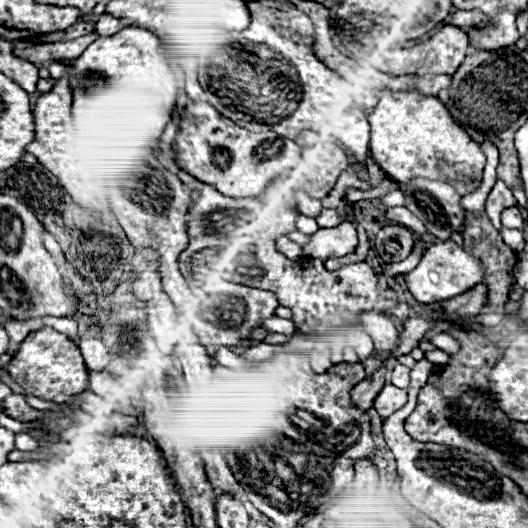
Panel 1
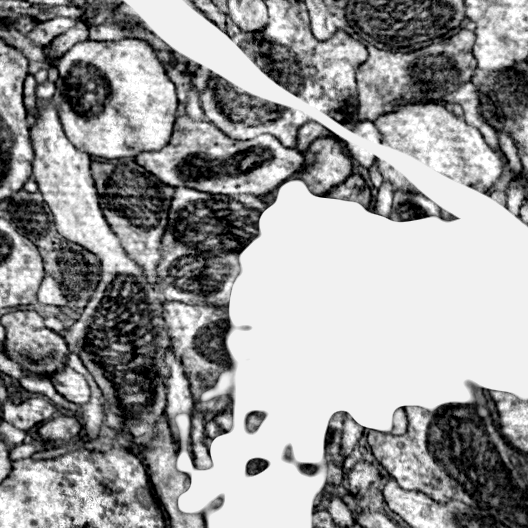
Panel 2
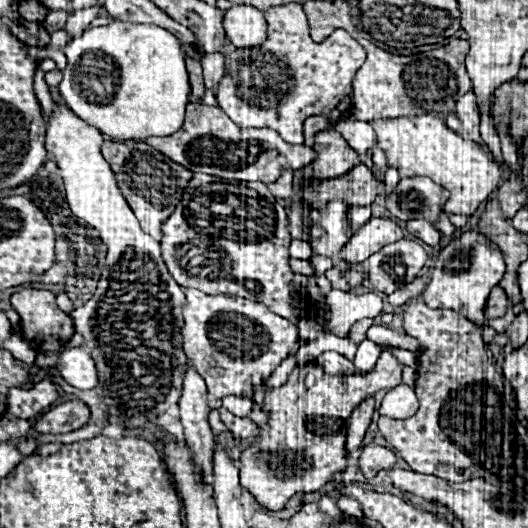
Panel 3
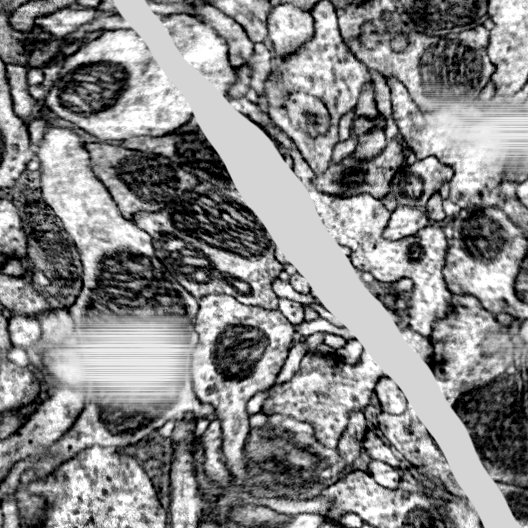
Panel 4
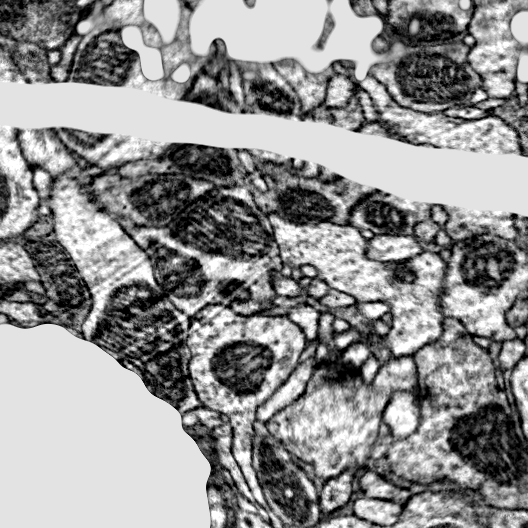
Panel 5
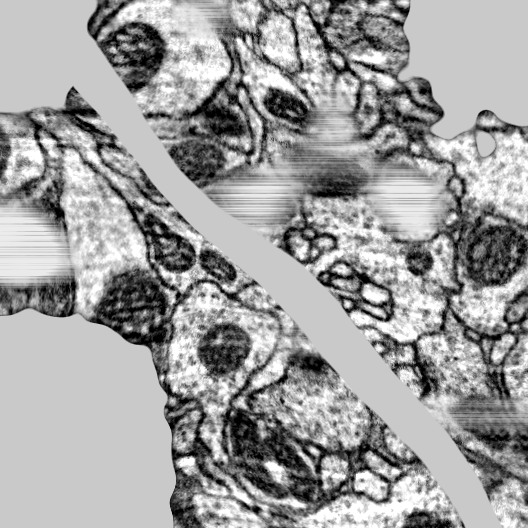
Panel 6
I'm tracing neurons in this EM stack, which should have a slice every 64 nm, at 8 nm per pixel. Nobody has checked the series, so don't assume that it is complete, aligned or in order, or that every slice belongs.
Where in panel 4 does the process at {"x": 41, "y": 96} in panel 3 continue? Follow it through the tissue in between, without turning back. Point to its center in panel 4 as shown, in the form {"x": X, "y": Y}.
{"x": 36, "y": 126}

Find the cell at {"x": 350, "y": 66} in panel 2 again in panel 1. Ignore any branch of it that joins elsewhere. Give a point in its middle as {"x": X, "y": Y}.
{"x": 275, "y": 82}

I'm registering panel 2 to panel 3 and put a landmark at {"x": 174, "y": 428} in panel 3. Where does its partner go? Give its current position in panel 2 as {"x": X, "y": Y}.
{"x": 163, "y": 445}

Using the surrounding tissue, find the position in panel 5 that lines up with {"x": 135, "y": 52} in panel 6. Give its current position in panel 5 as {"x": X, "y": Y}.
{"x": 115, "y": 55}

